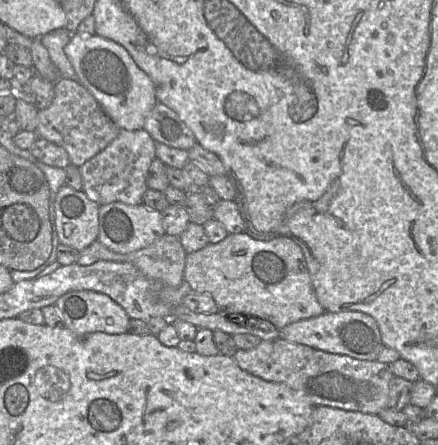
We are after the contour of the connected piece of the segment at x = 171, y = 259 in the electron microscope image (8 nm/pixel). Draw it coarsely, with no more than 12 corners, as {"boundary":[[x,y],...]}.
{"boundary":[[164,234],[148,247],[114,252],[98,240],[99,260],[131,263],[169,287],[184,281],[187,253],[179,236]]}

